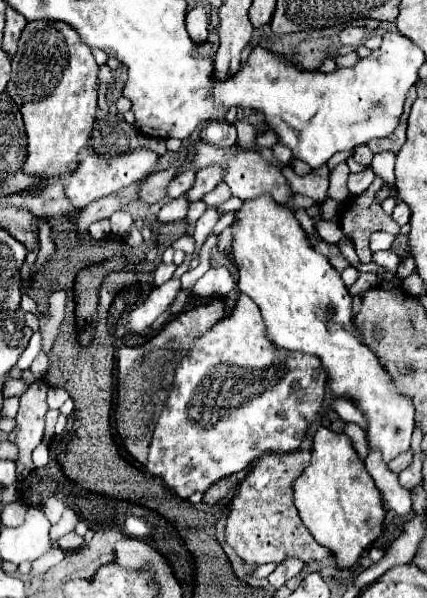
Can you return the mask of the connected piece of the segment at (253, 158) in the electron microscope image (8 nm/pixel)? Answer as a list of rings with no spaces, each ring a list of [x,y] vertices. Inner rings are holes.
[[[194,142],[190,148],[196,150],[194,162],[186,162],[186,164],[178,166],[178,170],[182,170],[182,172],[186,172],[186,170],[198,172],[200,168],[206,168],[206,166],[218,162],[218,164],[222,164],[226,168],[224,182],[230,186],[232,196],[238,196],[240,200],[250,200],[250,198],[258,198],[262,194],[270,194],[280,204],[292,202],[294,192],[290,190],[290,186],[288,186],[284,174],[280,172],[280,168],[268,164],[258,152],[238,152],[238,154],[232,154],[232,148],[214,148],[214,146],[204,144],[204,142]]]

